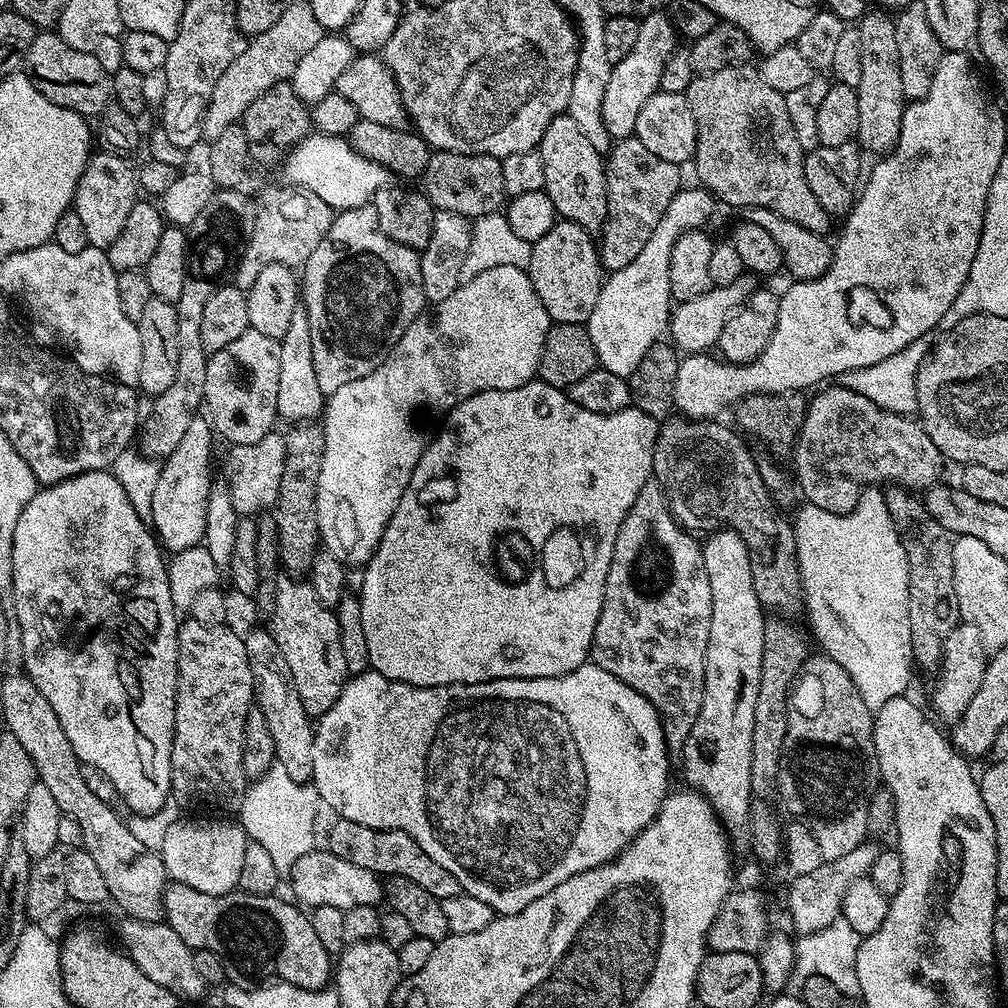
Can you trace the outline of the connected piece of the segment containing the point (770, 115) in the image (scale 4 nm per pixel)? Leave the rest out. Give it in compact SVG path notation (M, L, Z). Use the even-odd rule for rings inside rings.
M735 64L729 68L697 75L690 82L686 95L690 102L690 110L694 114L694 122L696 123L696 154L694 165L696 164L696 176L700 179L697 181L703 187L707 188L721 205L729 204L732 208L745 208L745 210L765 208L782 218L786 218L790 222L798 222L798 226L806 226L806 230L821 234L827 233L827 228L831 224L834 224L834 220L826 210L822 210L822 206L818 206L818 198L814 198L813 192L810 191L810 186L806 186L806 178L804 177L804 157L806 153L802 150L802 146L798 146L798 138L794 134L794 126L790 123L790 114L786 111L783 92L774 90L774 86L762 82L760 73L755 67L749 66L748 64Z

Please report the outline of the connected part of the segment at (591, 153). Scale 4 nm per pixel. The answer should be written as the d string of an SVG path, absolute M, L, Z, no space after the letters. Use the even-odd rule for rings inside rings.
M567 114L556 116L554 122L546 126L538 151L542 158L542 170L546 170L543 191L547 192L550 202L556 207L557 217L582 226L587 232L599 233L608 217L605 157L594 150L586 134L582 134L578 122Z

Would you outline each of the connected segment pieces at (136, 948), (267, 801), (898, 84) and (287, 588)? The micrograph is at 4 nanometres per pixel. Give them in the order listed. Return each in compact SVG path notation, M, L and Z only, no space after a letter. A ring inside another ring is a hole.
M127 918L121 919L121 921L119 947L125 957L134 961L138 966L138 970L142 970L142 974L146 974L146 978L150 978L150 982L158 982L158 986L170 990L177 998L184 999L185 996L188 1000L196 1000L206 991L202 974L198 974L198 970L194 966L193 949L188 948L186 942L182 942L182 938L178 938L178 934L174 934L174 930L167 922L161 922L160 920L142 922L141 920Z
M273 766L265 776L249 783L238 809L238 820L244 825L249 841L269 852L276 868L291 870L302 854L317 847L316 811L319 808L322 808L322 801L311 783L294 782L286 770Z
M872 6L860 17L855 27L858 30L858 42L862 42L862 78L855 88L858 94L856 140L863 151L887 154L898 142L898 134L902 130L902 114L906 107L896 21L883 7Z
M281 575L276 582L276 597L274 606L270 609L272 624L270 631L274 642L278 642L278 650L282 650L282 658L290 665L290 674L294 678L294 687L298 689L298 698L302 698L302 706L310 718L319 718L338 702L344 685L349 679L345 655L342 654L339 642L339 626L333 609L318 602L318 594L314 594L311 584L304 578L293 578L291 575Z

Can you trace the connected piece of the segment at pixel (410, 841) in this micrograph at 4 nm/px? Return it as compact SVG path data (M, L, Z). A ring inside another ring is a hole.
M333 820L326 848L338 858L346 858L346 862L354 862L354 866L362 866L362 870L375 872L381 878L410 878L410 882L418 882L422 890L430 890L430 894L434 894L434 898L440 901L461 895L462 889L458 878L454 878L450 870L438 866L438 862L434 862L434 858L430 858L430 854L426 854L426 850L422 850L422 846L418 846L414 838L410 838L410 834L397 828L371 828L349 820Z

